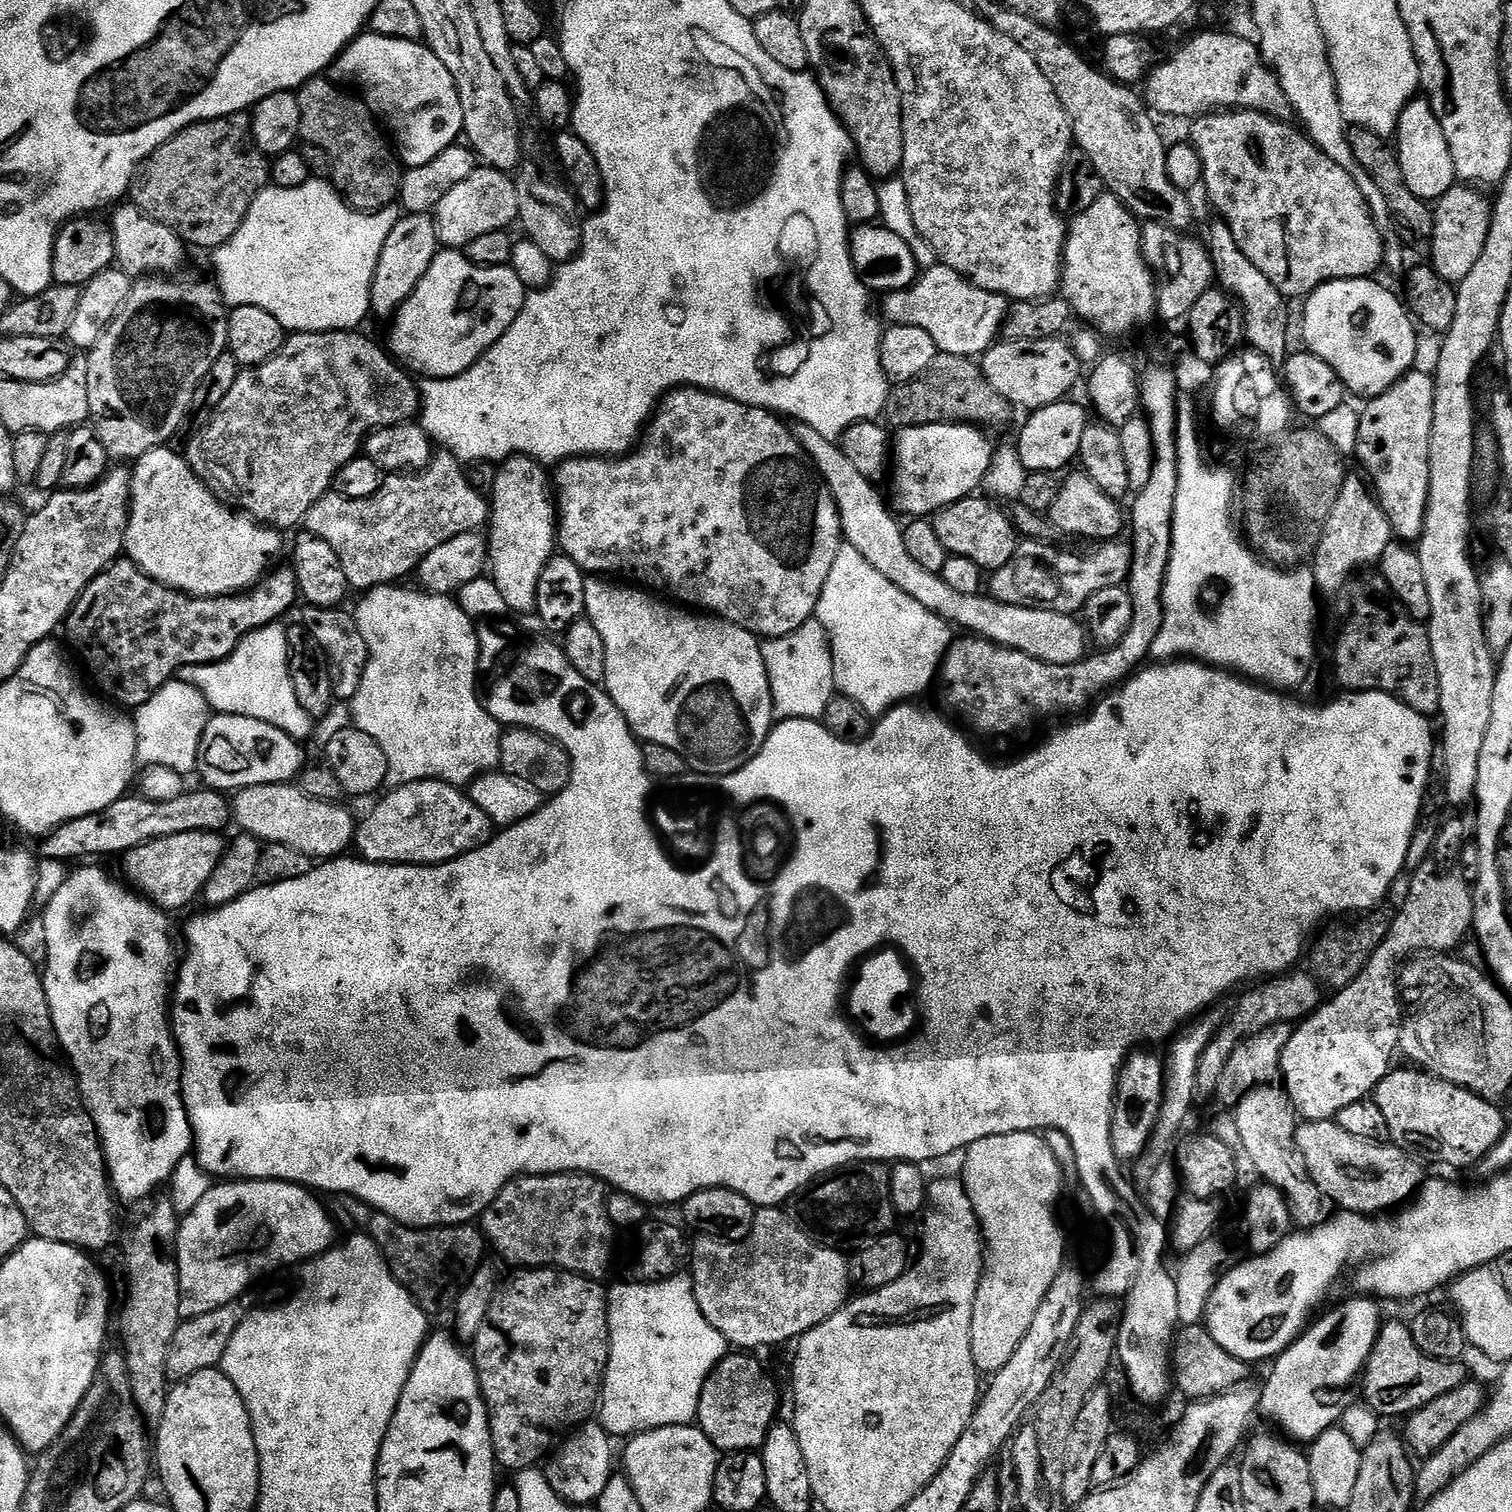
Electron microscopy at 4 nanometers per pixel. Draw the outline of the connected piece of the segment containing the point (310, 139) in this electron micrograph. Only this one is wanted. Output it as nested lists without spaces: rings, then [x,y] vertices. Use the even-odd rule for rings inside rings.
[[[328,78],[308,80],[298,89],[296,97],[302,109],[300,140],[304,144],[322,146],[322,150],[330,154],[331,183],[351,208],[360,212],[391,208],[397,203],[402,175],[395,147],[363,99],[347,96],[343,91],[347,92]]]

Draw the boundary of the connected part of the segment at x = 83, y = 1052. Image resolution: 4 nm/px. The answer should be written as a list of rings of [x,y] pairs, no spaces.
[[[92,866],[77,867],[80,869],[70,873],[48,900],[48,909],[44,912],[44,944],[48,947],[48,965],[45,968],[43,965],[42,968],[44,989],[52,1015],[55,1039],[64,1047],[65,1054],[72,1059],[71,1067],[79,1083],[80,1094],[100,1135],[112,1191],[121,1201],[144,1200],[159,1184],[167,1185],[171,1181],[172,1172],[178,1166],[178,1162],[189,1156],[194,1148],[192,1123],[188,1117],[188,1110],[184,1107],[180,1049],[176,1047],[176,1037],[172,1035],[170,1023],[170,993],[173,991],[174,981],[178,975],[178,952],[176,956],[176,944],[172,941],[172,924],[168,921],[171,920],[169,913],[156,907],[152,901],[144,899],[127,883],[119,879],[116,881],[110,873],[103,872],[100,868],[88,867]]]

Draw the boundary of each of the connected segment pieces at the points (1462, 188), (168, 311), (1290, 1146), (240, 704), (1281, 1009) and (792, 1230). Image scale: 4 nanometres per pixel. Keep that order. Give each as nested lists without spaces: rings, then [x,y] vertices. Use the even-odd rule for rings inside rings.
[[[1463,182],[1457,183],[1448,193],[1435,201],[1432,213],[1432,260],[1430,266],[1448,284],[1457,285],[1470,274],[1470,269],[1477,264],[1486,238],[1490,234],[1493,201],[1483,196],[1481,189]]]
[[[164,274],[145,276],[137,279],[132,285],[132,293],[127,302],[122,306],[122,310],[112,319],[108,329],[98,338],[98,342],[87,353],[88,369],[90,370],[90,424],[94,429],[96,437],[102,442],[102,446],[108,451],[109,457],[116,462],[135,462],[141,460],[150,450],[165,447],[169,443],[168,439],[179,430],[184,424],[184,419],[188,416],[188,411],[192,408],[192,399],[197,399],[201,391],[206,374],[214,362],[218,362],[220,355],[228,347],[228,313],[229,305],[225,304],[224,296],[220,293],[219,287],[215,283],[207,284],[204,280],[195,280],[192,276],[177,275],[169,278]]]
[[[1280,1086],[1250,1090],[1234,1106],[1234,1117],[1238,1131],[1242,1134],[1243,1145],[1246,1146],[1254,1166],[1258,1166],[1261,1181],[1272,1184],[1288,1201],[1293,1225],[1300,1230],[1311,1230],[1325,1223],[1326,1200],[1310,1178],[1302,1154],[1298,1150],[1298,1117],[1287,1091]]]
[[[283,623],[267,624],[252,632],[225,660],[217,664],[186,666],[179,679],[194,686],[206,698],[213,713],[238,714],[246,718],[258,718],[278,726],[278,730],[304,742],[312,732],[314,721],[298,702],[288,669],[288,628]]]
[[[1293,970],[1285,975],[1278,976],[1272,979],[1269,979],[1267,982],[1261,983],[1259,986],[1261,988],[1256,988],[1253,992],[1248,992],[1245,994],[1244,997],[1241,998],[1240,1002],[1236,1006],[1236,1010],[1233,1012],[1232,1017],[1229,1020],[1226,1020],[1217,1031],[1216,1037],[1212,1039],[1210,1042],[1210,1046],[1206,1048],[1204,1053],[1202,1054],[1202,1058],[1198,1064],[1198,1078],[1196,1079],[1196,1087],[1198,1089],[1199,1095],[1201,1097],[1210,1096],[1210,1098],[1216,1096],[1216,1087],[1220,1085],[1220,1079],[1222,1078],[1222,1070],[1226,1070],[1226,1066],[1230,1062],[1230,1058],[1232,1057],[1233,1052],[1236,1051],[1237,1048],[1240,1047],[1241,1044],[1244,1043],[1246,1040],[1251,1040],[1253,1036],[1257,1036],[1259,1032],[1262,1030],[1266,1030],[1267,1028],[1272,1028],[1275,1024],[1290,1024],[1295,1025],[1297,1022],[1308,1019],[1309,1016],[1312,1015],[1313,1012],[1316,1011],[1317,1008],[1320,1007],[1322,1003],[1322,997],[1320,997],[1320,992],[1322,993],[1322,985],[1319,980],[1316,979],[1315,975],[1311,971],[1305,970],[1305,972],[1300,972],[1301,970]]]
[[[757,1207],[750,1234],[736,1244],[711,1238],[697,1241],[690,1248],[692,1293],[696,1295],[706,1322],[710,1322],[710,1326],[714,1326],[733,1349],[756,1350],[752,1348],[795,1341],[814,1326],[826,1322],[826,1318],[843,1308],[850,1299],[848,1288],[853,1287],[853,1282],[849,1257],[844,1257],[841,1249],[823,1248],[814,1243],[783,1207]]]

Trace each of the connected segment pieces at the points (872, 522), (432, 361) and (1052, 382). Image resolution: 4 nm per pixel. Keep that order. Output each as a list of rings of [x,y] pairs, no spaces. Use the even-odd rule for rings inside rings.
[[[797,423],[794,431],[796,441],[804,448],[804,453],[812,459],[816,469],[820,472],[820,479],[828,483],[830,494],[836,503],[836,509],[840,515],[840,531],[843,539],[878,574],[890,578],[898,590],[910,594],[914,602],[922,602],[926,610],[937,612],[947,620],[949,625],[963,630],[973,636],[981,636],[995,644],[1001,644],[1007,648],[1018,650],[1022,654],[1030,654],[1030,658],[1038,658],[1047,664],[1073,664],[1083,660],[1086,655],[1084,649],[1084,636],[1086,640],[1086,628],[1076,616],[1058,614],[1054,610],[1034,610],[1026,606],[1010,606],[998,602],[990,594],[958,594],[951,586],[946,586],[940,573],[925,570],[920,563],[914,562],[906,550],[906,538],[904,528],[894,517],[888,513],[884,500],[873,481],[862,475],[862,470],[857,470],[850,463],[850,458],[840,449],[839,443],[834,440],[822,438],[818,430],[810,426]]]
[[[441,250],[414,294],[396,311],[387,351],[405,369],[421,372],[421,377],[445,380],[457,376],[477,364],[510,330],[525,299],[522,278],[511,266],[478,266],[463,251]]]
[[[1060,336],[1042,338],[1038,342],[1004,338],[993,344],[983,356],[979,357],[978,363],[986,383],[998,394],[1002,394],[1002,398],[1006,398],[1013,409],[1016,410],[1020,410],[1020,408],[1035,410],[1065,399],[1071,393],[1068,391],[1079,382],[1080,371],[1082,371],[1082,365],[1075,347],[1069,341],[1067,344],[1064,338]]]

